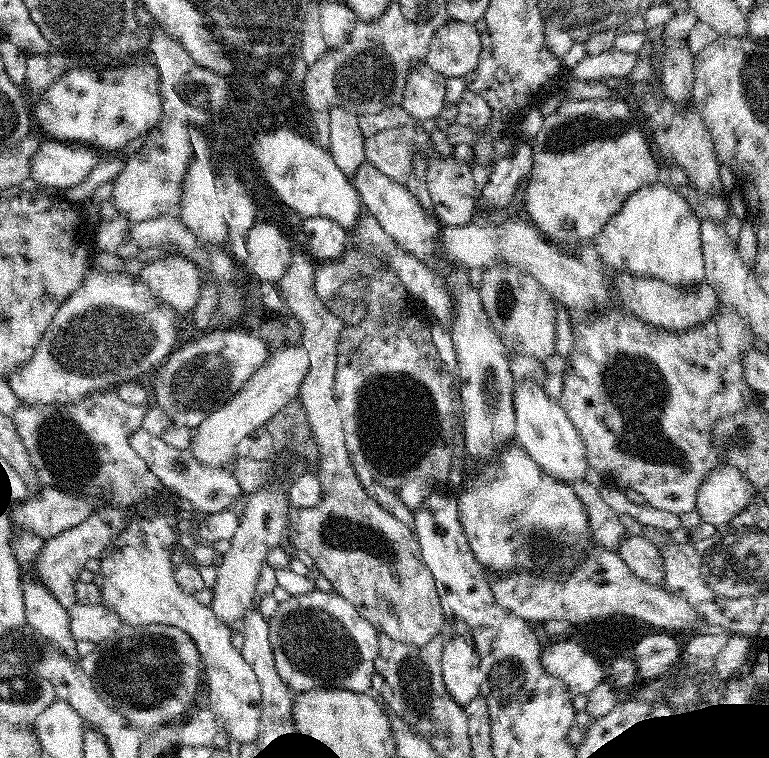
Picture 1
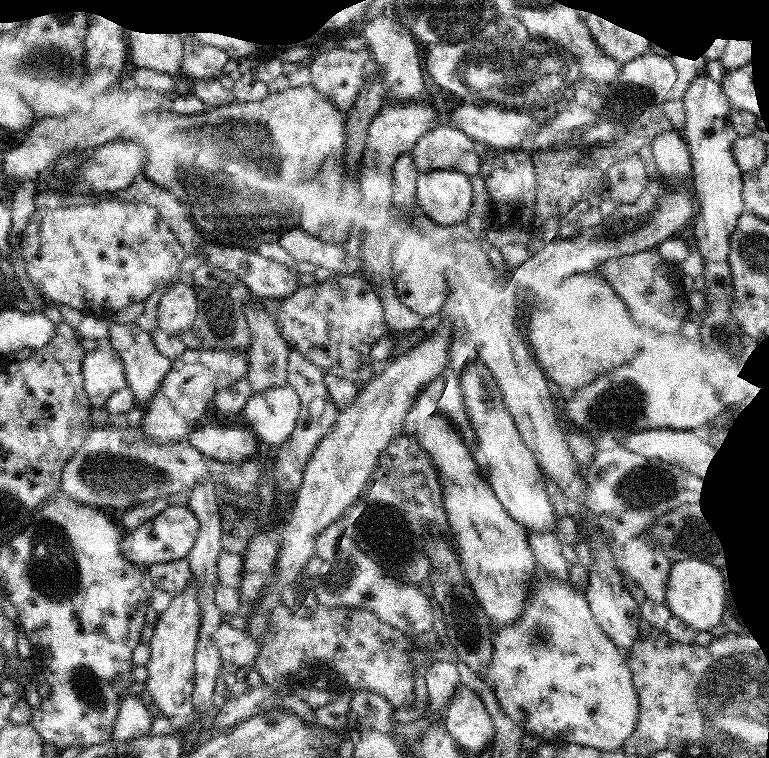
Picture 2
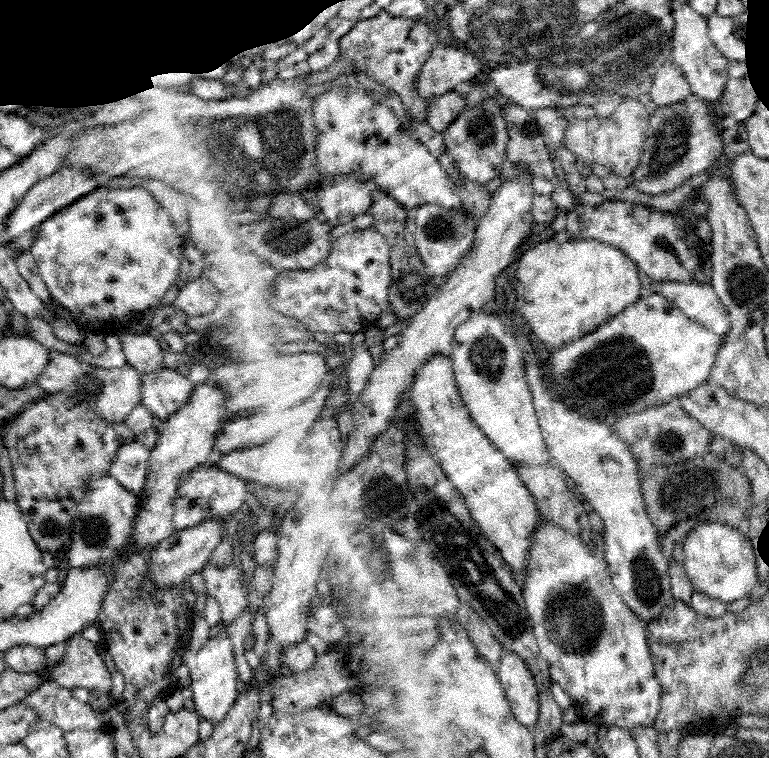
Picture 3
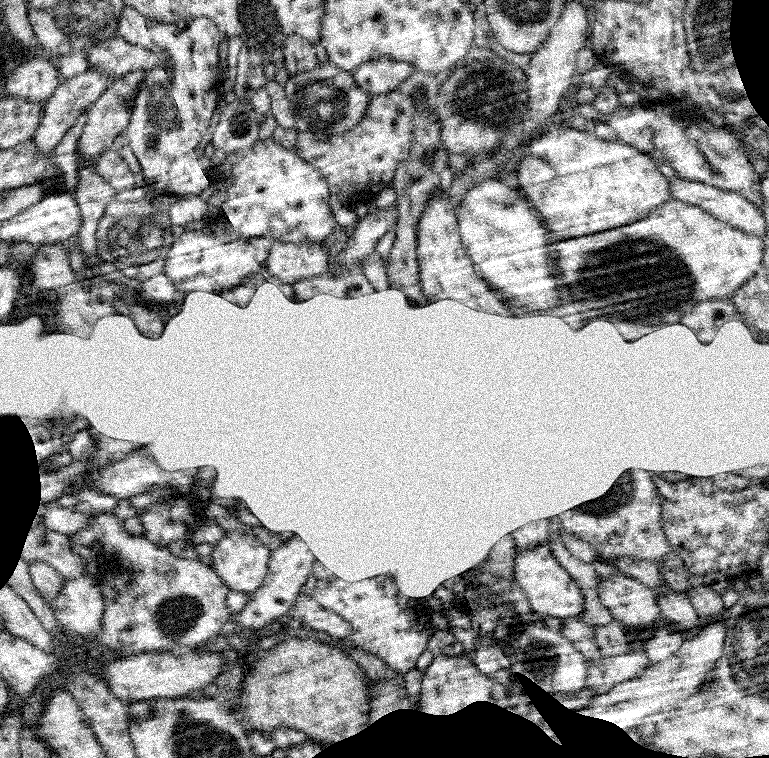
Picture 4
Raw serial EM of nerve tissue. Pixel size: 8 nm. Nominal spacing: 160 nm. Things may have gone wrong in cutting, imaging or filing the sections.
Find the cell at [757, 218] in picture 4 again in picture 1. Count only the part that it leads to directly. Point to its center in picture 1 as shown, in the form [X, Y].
[722, 264]

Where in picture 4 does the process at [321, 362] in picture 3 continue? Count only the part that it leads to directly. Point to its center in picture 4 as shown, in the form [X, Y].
[289, 263]

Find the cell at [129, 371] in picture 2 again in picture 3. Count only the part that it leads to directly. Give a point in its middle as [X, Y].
[142, 351]

